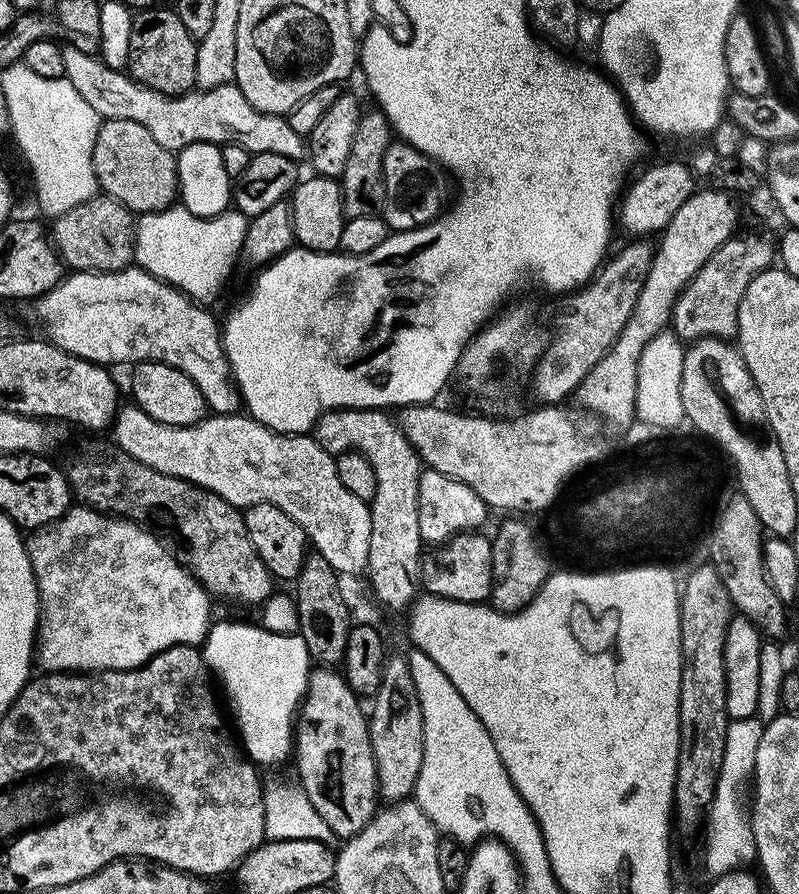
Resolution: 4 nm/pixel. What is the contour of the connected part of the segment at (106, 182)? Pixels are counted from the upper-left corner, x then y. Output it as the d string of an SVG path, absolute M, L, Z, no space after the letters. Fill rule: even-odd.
M104 120L98 130L98 138L94 142L92 151L94 174L99 191L103 195L113 196L134 214L162 211L177 203L180 188L176 159L173 152L166 150L166 146L160 145L151 136L146 126L138 126L138 122L126 122L125 120Z

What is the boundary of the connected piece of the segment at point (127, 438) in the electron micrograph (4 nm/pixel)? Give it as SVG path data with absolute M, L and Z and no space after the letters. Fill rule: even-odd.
M124 402L116 409L115 417L110 425L110 433L115 447L124 451L127 456L142 462L142 466L150 466L150 470L158 470L167 476L186 480L197 484L208 492L221 496L241 510L254 506L258 502L270 502L278 506L278 510L286 510L298 526L308 535L311 547L330 562L332 569L345 577L355 572L363 573L368 566L370 554L370 526L372 510L362 502L362 498L354 498L342 481L338 479L338 470L333 456L308 434L289 434L275 432L265 424L259 424L247 414L231 416L209 415L197 424L173 426L163 424L150 414L146 414L135 402Z

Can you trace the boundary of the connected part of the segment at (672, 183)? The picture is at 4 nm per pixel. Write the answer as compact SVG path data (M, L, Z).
M672 160L652 165L627 185L616 214L619 227L621 224L630 232L629 235L638 238L650 236L652 232L653 234L662 232L682 203L697 191L696 179L698 178L695 171L685 161L682 163Z

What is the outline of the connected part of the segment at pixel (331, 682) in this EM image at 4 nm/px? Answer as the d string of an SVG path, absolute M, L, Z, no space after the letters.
M316 666L309 674L308 690L295 721L294 761L296 760L296 772L300 775L299 787L306 794L310 806L314 806L314 810L322 817L322 822L330 826L333 837L341 841L357 836L378 811L380 787L376 759L368 733L368 716L365 709L364 712L360 709L359 702L361 703L357 693L352 691L339 671L328 666Z

